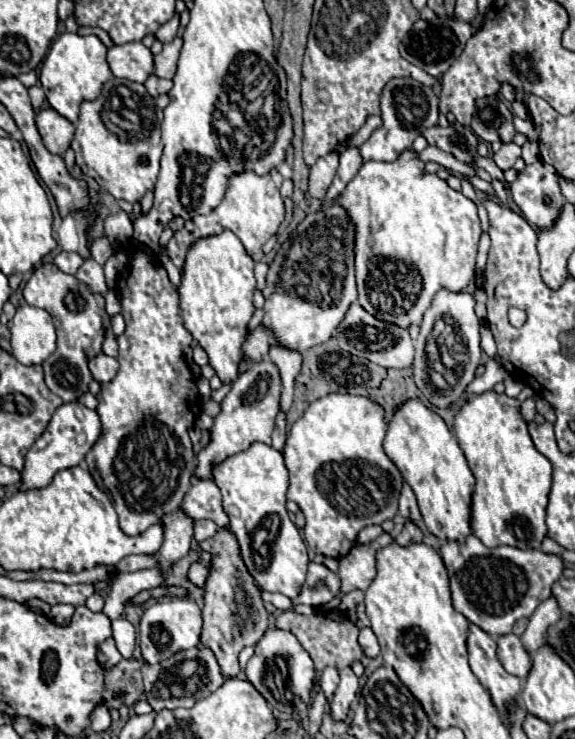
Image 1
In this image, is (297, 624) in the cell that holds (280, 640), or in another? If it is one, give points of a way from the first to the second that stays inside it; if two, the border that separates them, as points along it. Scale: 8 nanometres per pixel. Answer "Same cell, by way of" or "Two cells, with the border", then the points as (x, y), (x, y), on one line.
Two cells, with the border (276, 628), (293, 633), (299, 640), (299, 643), (301, 643), (302, 648), (305, 649), (313, 660), (314, 692)

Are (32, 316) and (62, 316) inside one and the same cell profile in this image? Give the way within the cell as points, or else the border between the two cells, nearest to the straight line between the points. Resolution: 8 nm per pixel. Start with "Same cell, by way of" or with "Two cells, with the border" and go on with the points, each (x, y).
Two cells, with the border (25, 302), (33, 305), (33, 307), (45, 309), (53, 318), (56, 329), (56, 349), (42, 364)

